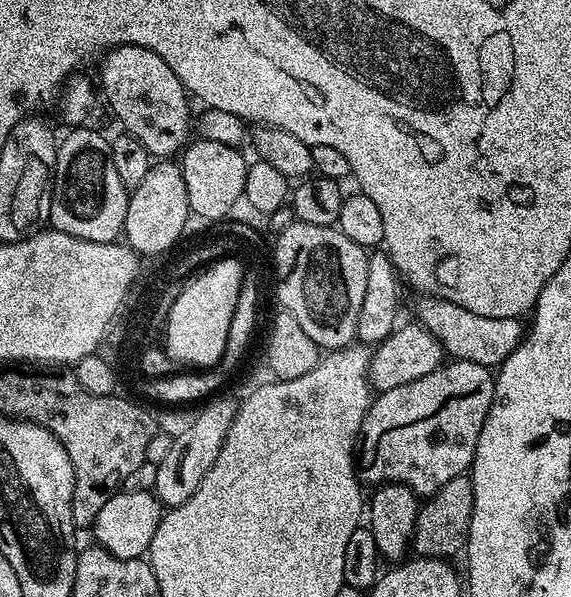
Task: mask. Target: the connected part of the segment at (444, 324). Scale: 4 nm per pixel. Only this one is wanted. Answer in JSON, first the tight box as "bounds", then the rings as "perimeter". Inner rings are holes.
{"bounds":[419,299,526,369],"perimeter":[[[424,299],[420,302],[419,322],[440,341],[453,360],[470,361],[489,369],[499,368],[506,357],[510,357],[510,353],[518,349],[526,334],[523,318],[482,317],[482,313],[470,313],[470,309],[454,305],[445,299]]]}

